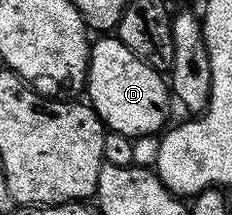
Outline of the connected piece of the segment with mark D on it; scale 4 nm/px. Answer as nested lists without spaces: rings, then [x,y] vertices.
[[[119,37],[97,38],[100,39],[97,42],[95,39],[90,46],[86,83],[86,98],[96,115],[108,130],[125,134],[133,140],[163,131],[170,103],[170,86],[165,75],[134,56]]]

